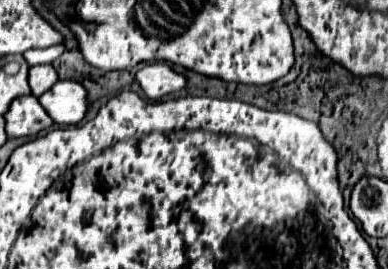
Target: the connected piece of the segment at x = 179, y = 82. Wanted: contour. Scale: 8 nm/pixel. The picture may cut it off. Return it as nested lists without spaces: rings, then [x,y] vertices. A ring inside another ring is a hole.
[[[147,64],[135,74],[135,80],[151,100],[177,92],[187,82],[181,74],[169,70],[167,64]]]

